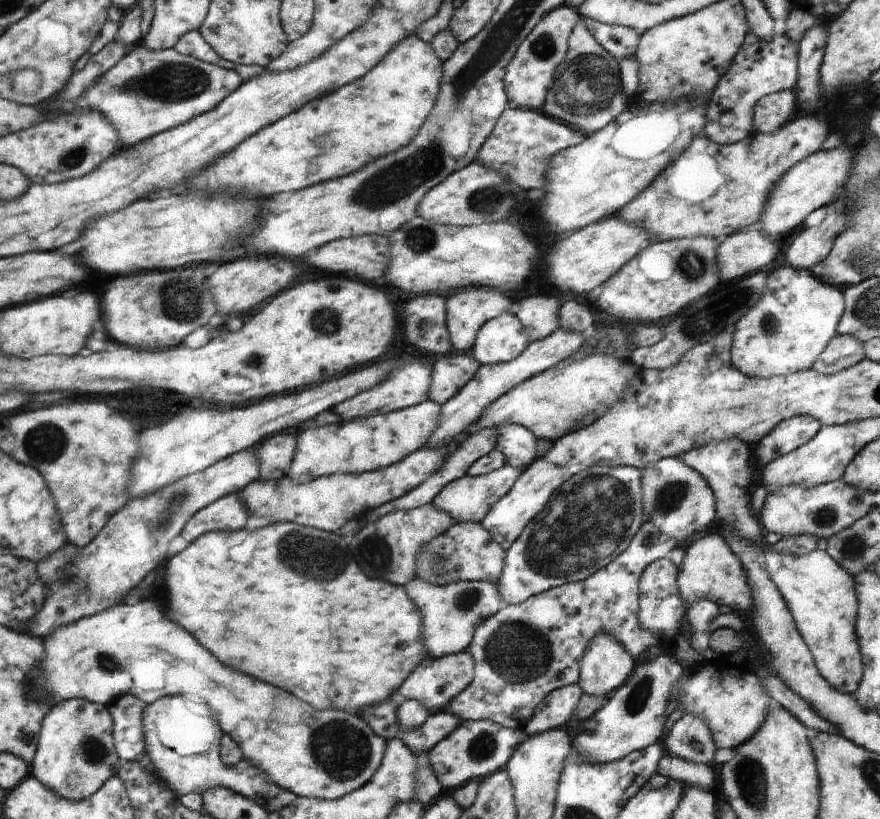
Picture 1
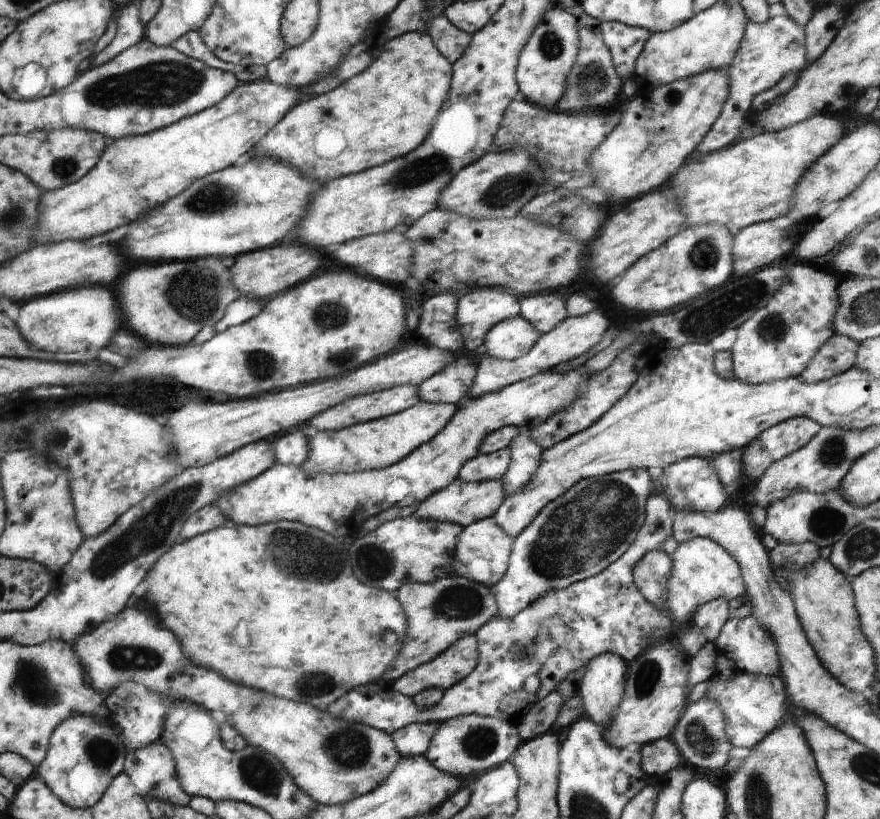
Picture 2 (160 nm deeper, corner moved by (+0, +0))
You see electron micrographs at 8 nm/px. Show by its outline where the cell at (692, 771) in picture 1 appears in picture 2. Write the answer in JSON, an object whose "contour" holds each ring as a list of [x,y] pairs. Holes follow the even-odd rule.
{"contour":[[[671,737],[647,742],[638,752],[641,754],[642,770],[651,779],[665,775],[682,764],[681,756]]]}

